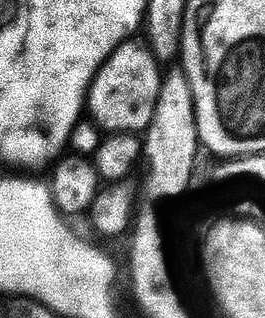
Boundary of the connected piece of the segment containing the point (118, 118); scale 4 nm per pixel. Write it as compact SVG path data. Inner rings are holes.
M145 43L121 44L98 71L88 97L88 116L106 134L142 134L153 121L160 98L163 69Z

